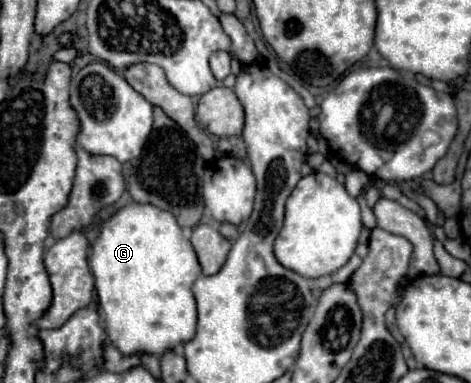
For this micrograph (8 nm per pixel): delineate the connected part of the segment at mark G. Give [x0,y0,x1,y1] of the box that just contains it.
[90,203,202,355]

